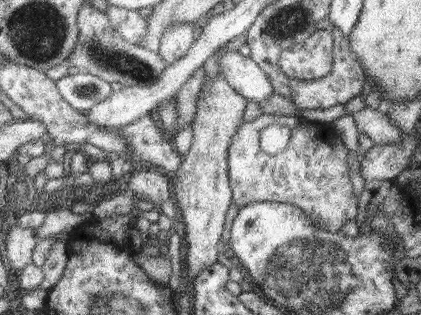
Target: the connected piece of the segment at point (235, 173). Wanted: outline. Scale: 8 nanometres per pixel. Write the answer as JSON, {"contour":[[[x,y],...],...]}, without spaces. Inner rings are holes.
{"contour":[[[262,114],[253,122],[247,122],[235,132],[230,146],[229,166],[231,189],[234,190],[234,212],[252,203],[283,203],[297,206],[309,215],[313,224],[321,230],[337,232],[341,226],[357,216],[357,196],[349,180],[347,168],[349,150],[343,146],[341,138],[335,138],[333,130],[323,126],[311,126],[311,122],[300,116]],[[275,134],[283,136],[285,144],[277,148]]]}

